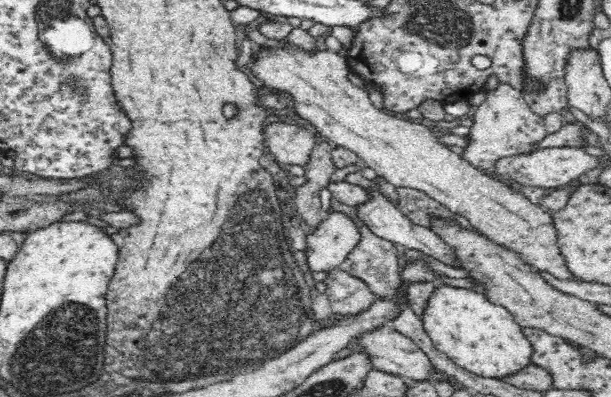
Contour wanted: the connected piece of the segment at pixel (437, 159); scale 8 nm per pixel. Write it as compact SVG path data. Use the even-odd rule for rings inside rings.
M288 43L285 47L264 46L263 51L252 54L248 64L248 74L257 84L271 91L287 91L293 99L296 115L309 121L309 127L319 132L322 137L334 141L337 146L349 149L360 156L364 166L369 166L396 188L409 187L426 193L428 197L441 203L452 214L462 215L470 221L480 233L488 239L512 250L522 256L524 262L534 269L547 271L556 279L576 279L566 265L557 242L557 233L552 218L552 212L540 204L530 202L520 191L510 188L498 178L478 170L466 162L462 156L438 142L436 129L423 125L419 121L406 121L396 116L388 115L377 109L368 98L368 90L356 82L350 72L347 57L336 52L321 50L306 52L304 49Z

